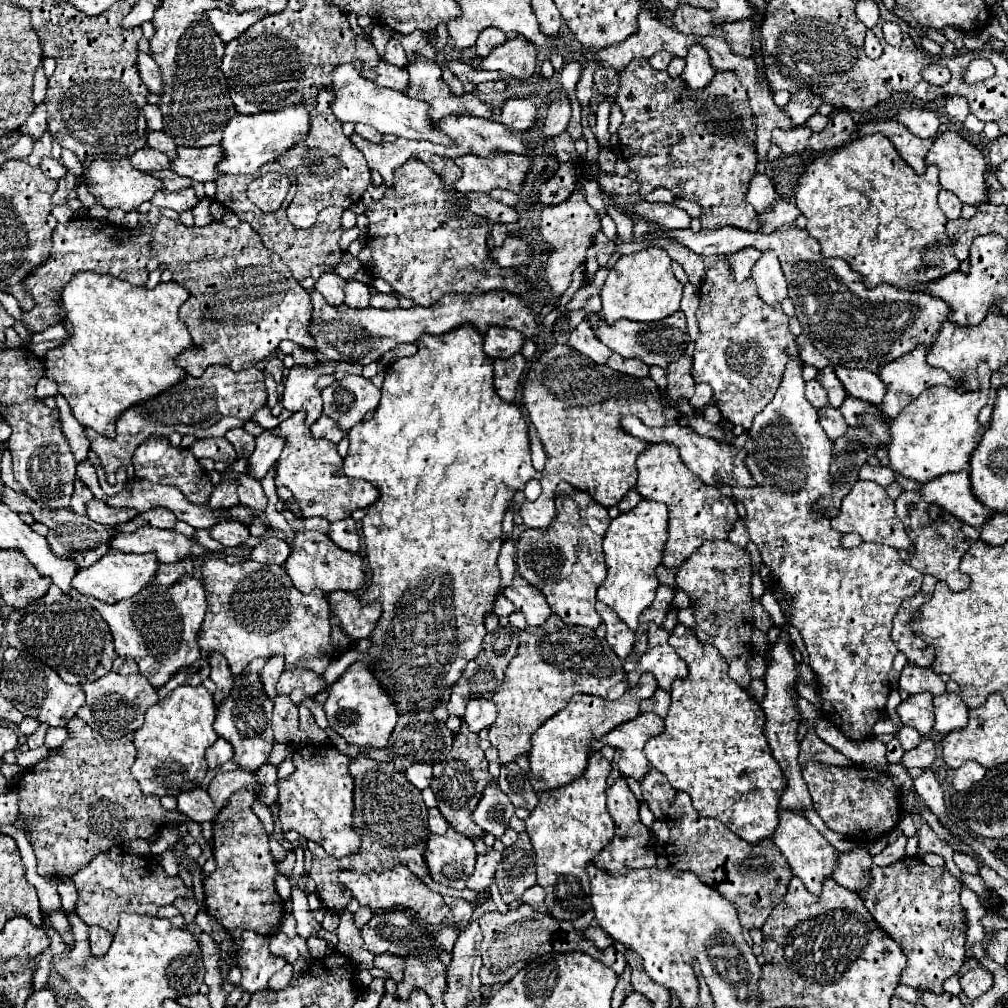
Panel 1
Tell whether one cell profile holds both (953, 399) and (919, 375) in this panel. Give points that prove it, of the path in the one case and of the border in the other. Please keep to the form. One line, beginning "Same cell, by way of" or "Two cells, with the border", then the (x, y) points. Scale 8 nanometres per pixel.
Two cells, with the border (893, 418), (896, 418), (928, 387), (945, 385), (946, 387), (960, 388)

